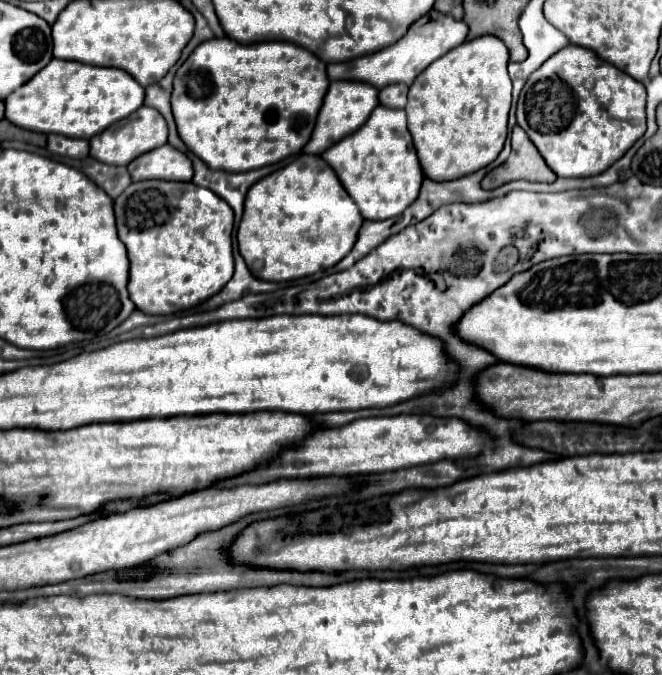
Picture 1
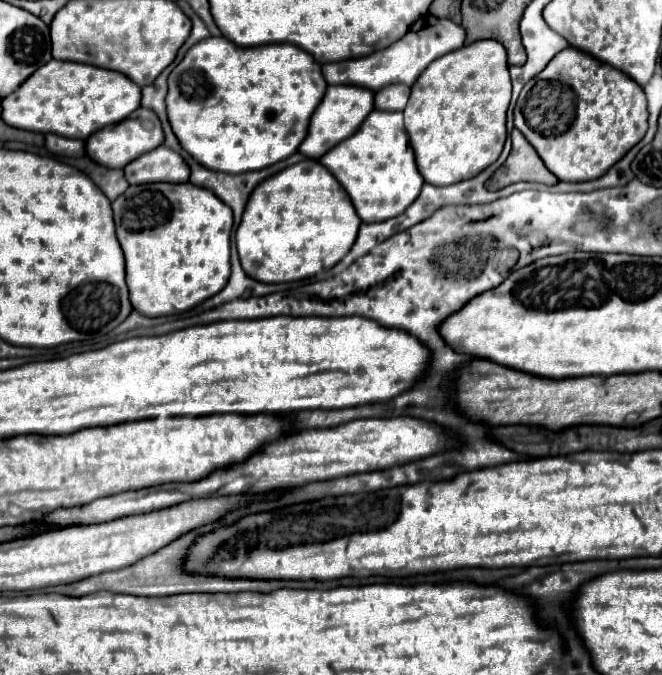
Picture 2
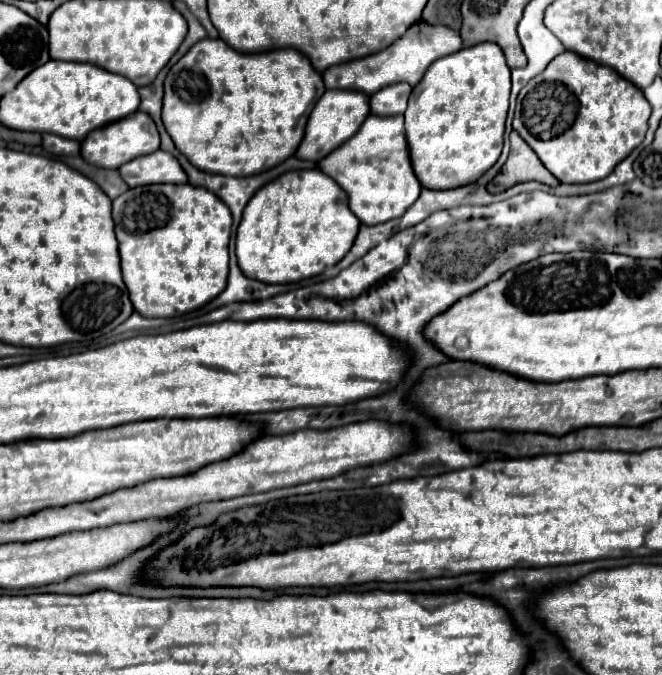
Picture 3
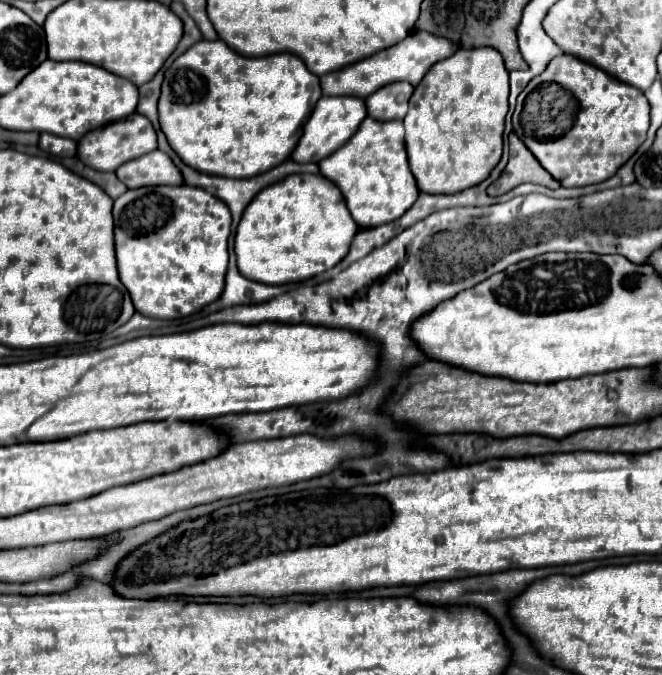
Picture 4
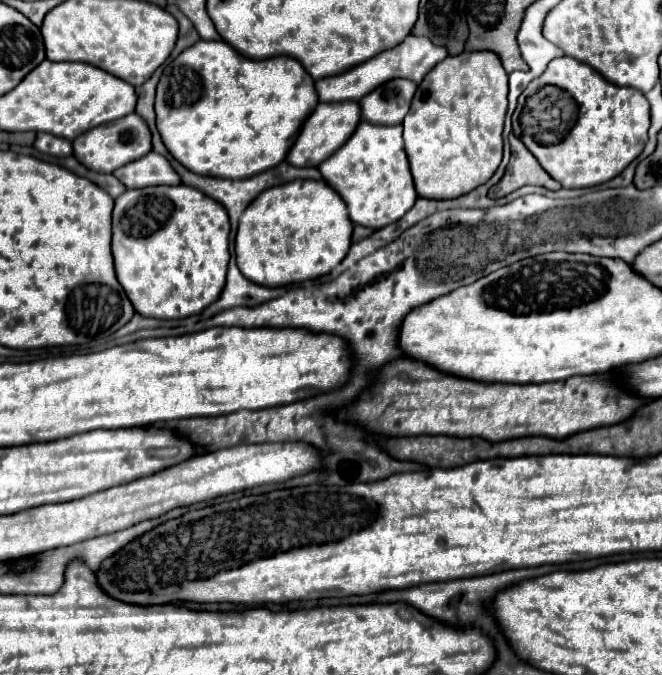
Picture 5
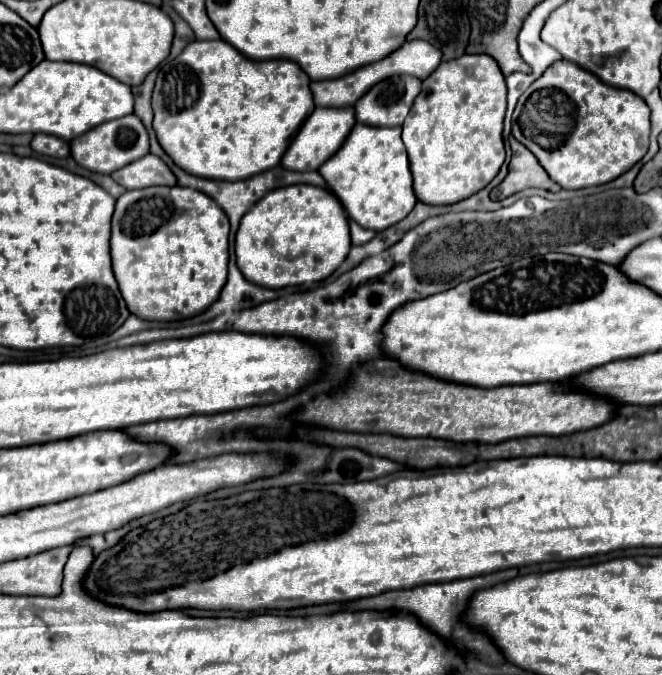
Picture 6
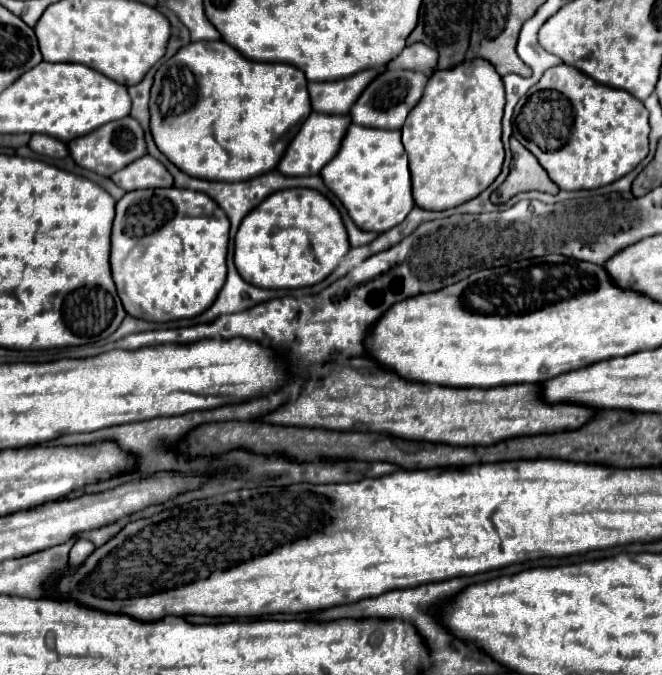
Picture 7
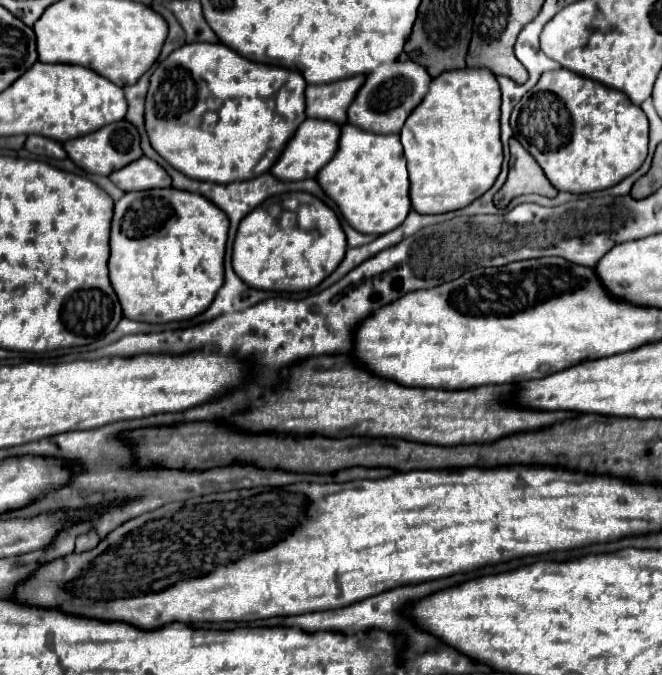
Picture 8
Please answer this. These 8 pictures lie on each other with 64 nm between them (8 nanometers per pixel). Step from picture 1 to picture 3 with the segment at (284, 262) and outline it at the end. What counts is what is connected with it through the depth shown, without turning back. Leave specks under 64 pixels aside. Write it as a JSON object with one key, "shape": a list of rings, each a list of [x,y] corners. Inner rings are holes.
{"shape":[[[318,170],[288,172],[252,196],[236,232],[236,256],[244,276],[266,284],[312,278],[338,264],[350,250],[360,222],[348,208],[348,196]]]}

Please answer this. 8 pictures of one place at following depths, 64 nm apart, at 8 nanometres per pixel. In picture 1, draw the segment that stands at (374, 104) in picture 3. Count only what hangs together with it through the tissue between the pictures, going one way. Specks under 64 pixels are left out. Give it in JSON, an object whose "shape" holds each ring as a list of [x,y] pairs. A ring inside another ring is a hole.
{"shape":[[[390,84],[378,92],[378,100],[382,106],[388,108],[404,108],[406,106],[406,96],[408,96],[408,86],[406,84]]]}

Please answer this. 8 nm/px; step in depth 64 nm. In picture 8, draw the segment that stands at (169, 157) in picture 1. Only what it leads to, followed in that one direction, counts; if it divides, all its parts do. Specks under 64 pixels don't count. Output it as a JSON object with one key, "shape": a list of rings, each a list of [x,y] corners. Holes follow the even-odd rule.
{"shape":[[[146,156],[120,168],[120,172],[112,172],[110,180],[124,192],[170,188],[170,184],[172,184],[170,176],[164,172],[164,168]]]}

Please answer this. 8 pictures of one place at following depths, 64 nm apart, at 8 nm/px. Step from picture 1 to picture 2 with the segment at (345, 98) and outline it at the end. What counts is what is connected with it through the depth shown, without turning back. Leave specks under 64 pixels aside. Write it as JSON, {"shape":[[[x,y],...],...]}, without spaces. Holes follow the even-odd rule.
{"shape":[[[328,86],[324,100],[320,102],[320,108],[312,114],[312,124],[308,128],[308,140],[300,144],[300,152],[308,158],[318,160],[328,152],[328,148],[334,148],[340,140],[352,136],[360,128],[360,124],[366,120],[366,116],[374,110],[374,94],[366,88],[356,86]]]}

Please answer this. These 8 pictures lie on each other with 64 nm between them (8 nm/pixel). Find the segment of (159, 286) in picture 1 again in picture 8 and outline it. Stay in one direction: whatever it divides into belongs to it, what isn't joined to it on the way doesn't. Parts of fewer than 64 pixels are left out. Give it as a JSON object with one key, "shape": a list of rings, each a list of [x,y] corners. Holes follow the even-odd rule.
{"shape":[[[164,188],[128,192],[114,204],[110,226],[110,282],[120,300],[122,312],[130,320],[166,324],[190,320],[212,304],[224,282],[224,252],[228,240],[228,216],[200,194]]]}

